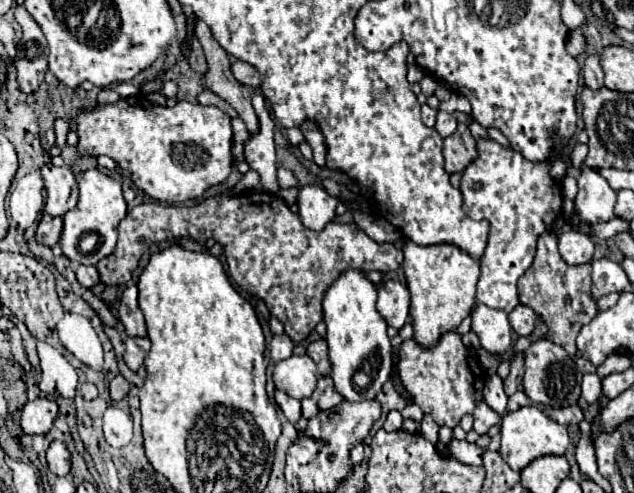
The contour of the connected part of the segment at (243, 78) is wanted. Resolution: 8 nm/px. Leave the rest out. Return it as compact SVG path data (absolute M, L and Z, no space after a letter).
M233 59L231 73L233 73L233 77L241 85L247 85L247 87L253 87L253 89L257 89L261 85L261 77L257 75L257 71L253 71L253 67L249 67L249 63L243 63L239 59Z

